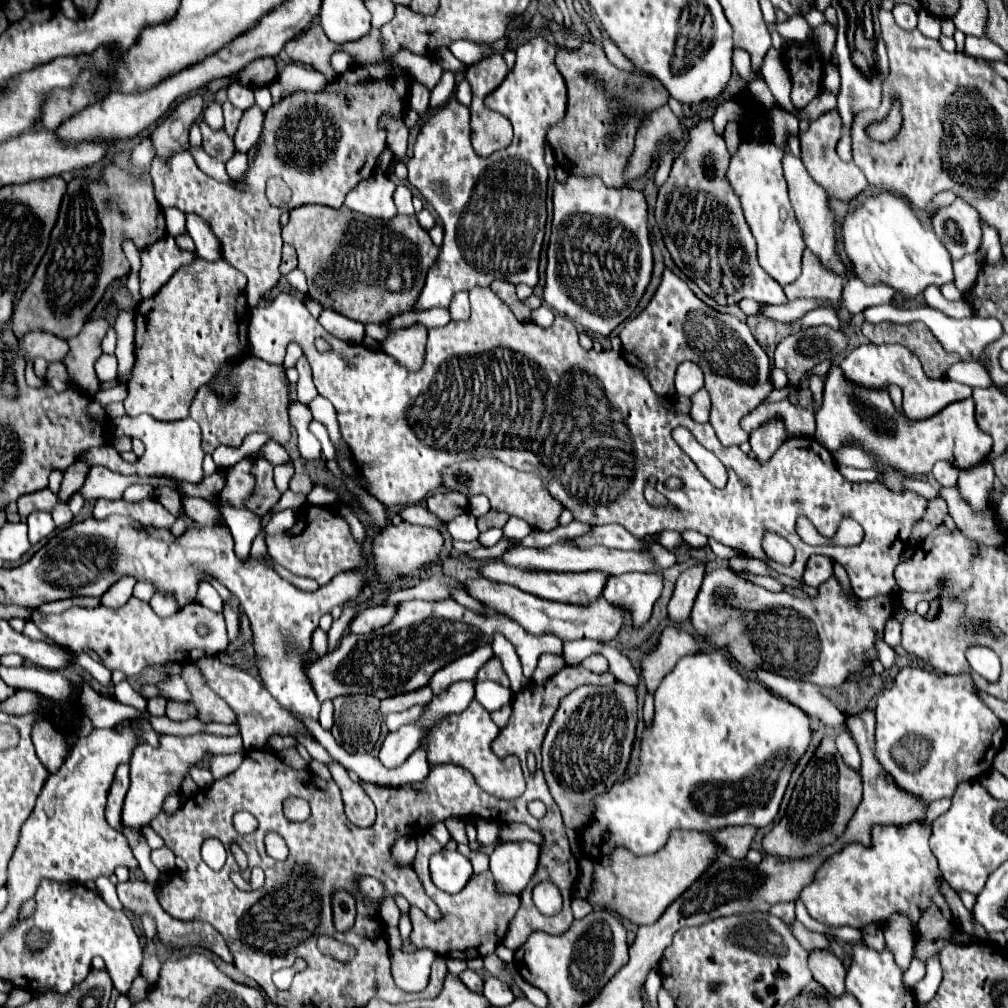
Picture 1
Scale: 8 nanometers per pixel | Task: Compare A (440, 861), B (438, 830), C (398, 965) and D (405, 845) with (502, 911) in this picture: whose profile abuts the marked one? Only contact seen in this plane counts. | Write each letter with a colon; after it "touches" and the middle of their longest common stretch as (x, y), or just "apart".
A: touches (432, 879)
B: touches (435, 839)
C: touches (429, 948)
D: touches (416, 850)

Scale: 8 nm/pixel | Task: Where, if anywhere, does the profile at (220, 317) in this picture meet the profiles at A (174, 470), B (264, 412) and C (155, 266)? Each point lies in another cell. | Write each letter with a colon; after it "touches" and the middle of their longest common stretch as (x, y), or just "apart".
A: touches (156, 419)
B: touches (194, 396)
C: touches (170, 277)

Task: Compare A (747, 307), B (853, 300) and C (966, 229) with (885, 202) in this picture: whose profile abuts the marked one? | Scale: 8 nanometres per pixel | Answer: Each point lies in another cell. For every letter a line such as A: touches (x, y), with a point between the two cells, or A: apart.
A: apart
B: touches (880, 284)
C: touches (940, 241)

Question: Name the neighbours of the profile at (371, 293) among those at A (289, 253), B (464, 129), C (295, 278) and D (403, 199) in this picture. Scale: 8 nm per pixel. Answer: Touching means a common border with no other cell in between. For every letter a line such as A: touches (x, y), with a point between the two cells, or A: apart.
A: touches (295, 250)
B: touches (426, 277)
C: touches (305, 278)
D: touches (406, 214)

